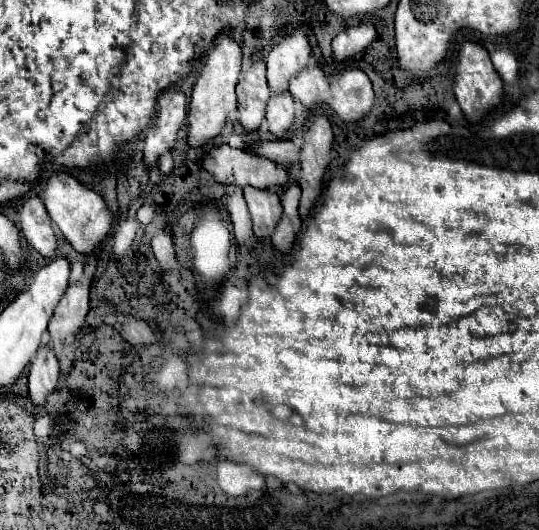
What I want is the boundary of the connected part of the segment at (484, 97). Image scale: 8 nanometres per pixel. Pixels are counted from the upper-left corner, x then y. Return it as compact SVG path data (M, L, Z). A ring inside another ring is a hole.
M469 40L463 42L463 46L459 50L459 64L457 64L453 92L469 122L479 122L487 114L487 110L491 110L493 106L499 104L499 100L503 96L503 80L497 74L497 70L493 68L489 52L481 44L469 42Z

